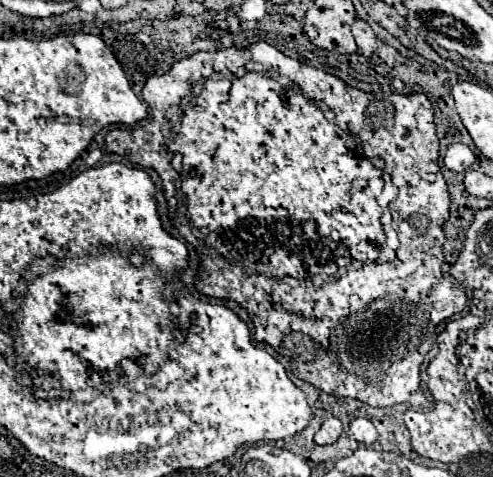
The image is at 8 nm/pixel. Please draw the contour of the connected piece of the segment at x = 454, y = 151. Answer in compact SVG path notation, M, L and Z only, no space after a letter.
M460 143L450 145L450 147L446 149L446 155L444 155L444 165L446 165L450 171L458 171L458 173L466 171L474 161L476 161L476 157L474 157L474 153L470 151L470 147L468 147L468 145L460 145Z

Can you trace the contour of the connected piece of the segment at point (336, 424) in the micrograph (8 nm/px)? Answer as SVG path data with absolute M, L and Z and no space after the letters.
M330 417L330 419L326 419L326 421L322 423L322 427L316 431L314 441L316 441L318 445L332 445L340 435L342 435L342 423L340 423L340 419Z

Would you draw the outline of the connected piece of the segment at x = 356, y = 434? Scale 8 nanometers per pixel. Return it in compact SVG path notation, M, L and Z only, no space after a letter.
M364 417L354 419L354 421L350 423L348 433L350 433L350 437L354 437L354 439L356 439L358 443L362 443L362 445L372 445L372 443L376 441L376 437L378 437L372 421L370 421L370 419L364 419Z

